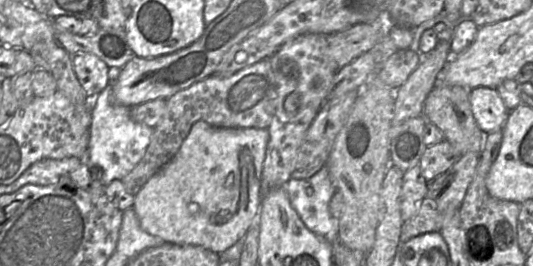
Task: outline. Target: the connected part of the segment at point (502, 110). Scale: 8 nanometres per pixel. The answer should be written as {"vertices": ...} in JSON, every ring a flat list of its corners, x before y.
{"vertices":[[477,87,469,91,472,112,479,128,485,133,502,130,509,110,495,88]]}

